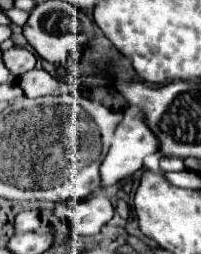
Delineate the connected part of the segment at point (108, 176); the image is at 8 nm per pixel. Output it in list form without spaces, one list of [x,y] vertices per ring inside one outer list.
[[[130,106],[114,132],[108,156],[100,166],[100,186],[114,186],[144,166],[144,158],[158,152],[158,140],[138,108]]]

